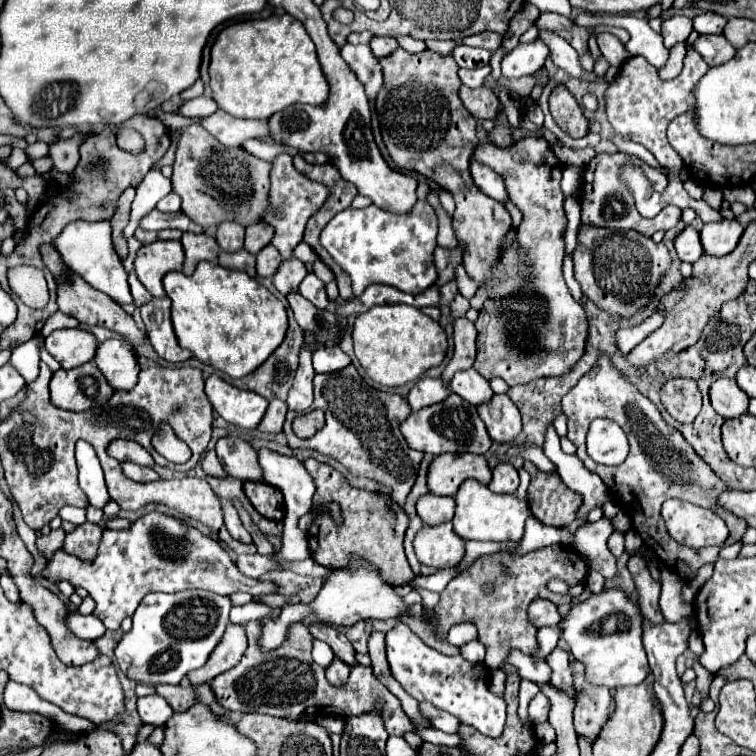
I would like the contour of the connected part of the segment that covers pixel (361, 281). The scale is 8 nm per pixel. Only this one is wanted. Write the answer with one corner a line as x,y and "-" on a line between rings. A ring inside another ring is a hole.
418,200
412,212
392,214
378,206
338,212
322,230
322,246
352,278
352,292
360,296
370,284
388,284
408,294
420,294
436,280
432,252
436,248
438,218
426,200

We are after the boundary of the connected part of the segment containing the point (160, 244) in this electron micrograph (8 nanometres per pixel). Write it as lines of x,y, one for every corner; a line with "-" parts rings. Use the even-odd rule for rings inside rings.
156,240
152,244
144,244
136,252
134,270
138,280
152,296
164,296
162,278
166,272
182,270
184,264
184,250
178,240

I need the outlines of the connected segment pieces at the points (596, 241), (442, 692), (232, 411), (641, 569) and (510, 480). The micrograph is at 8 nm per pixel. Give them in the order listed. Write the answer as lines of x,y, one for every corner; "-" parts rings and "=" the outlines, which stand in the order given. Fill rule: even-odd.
580,228
578,248
574,252
574,274
582,292
596,306
618,318
632,318
644,310
654,298
660,280
672,266
670,252
664,244
654,244
652,238
636,230
610,230
610,228
=
398,622
386,632
386,654
392,676
402,688
418,702
430,702
432,706
454,714
462,724
474,726
486,736
498,738
506,722
506,702
488,690
488,674
476,672
478,666
462,656
444,656
438,650
426,646
404,622
=
216,374
206,378
206,394
226,422
242,428
256,428
268,408
268,402
260,394
234,388
=
634,556
628,560
628,570
636,582
636,592
638,592
638,602
640,602
640,612
644,618
652,620
654,624
664,622
664,616
658,606
658,596
660,596
660,582
656,582
648,568
644,558
=
510,462
496,464
492,474
494,476
492,476
490,484
488,484
488,488
492,492
498,492
498,494
512,494
512,492
516,492
520,480
518,480
518,470

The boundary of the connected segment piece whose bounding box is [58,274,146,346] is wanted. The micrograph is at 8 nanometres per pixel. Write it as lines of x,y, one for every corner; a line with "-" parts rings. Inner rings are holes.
72,274
68,284
58,286
58,306
60,306
62,312
74,316
80,324
86,324
86,326
98,326
100,324
100,326
104,326
108,330
114,330
114,332
126,336
130,342
134,342
138,346
146,340
146,332
138,330
134,318
128,312
124,312
110,296
106,296
104,292
92,288
88,282
84,282
78,274

